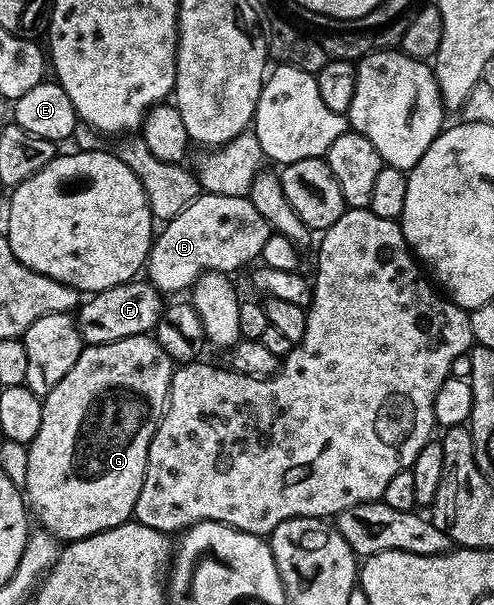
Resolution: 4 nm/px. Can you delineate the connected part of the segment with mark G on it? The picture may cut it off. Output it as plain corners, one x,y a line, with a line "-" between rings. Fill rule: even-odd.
150,334
137,337
125,337
121,341
109,341
96,347
84,346
83,352
77,357
77,365
57,381
55,388
43,399
43,412
41,413
41,429
37,429
37,437
26,448
27,451
27,487
25,483
25,498
30,510
40,519
42,530
54,535
56,540
70,541
72,539
84,539
90,535
101,533
105,529
113,529
117,525
128,522
134,516
137,497
141,493
141,485
147,468
149,457
149,441
153,441
153,433
157,425
163,419
163,413
167,410
167,398
169,397
169,385
173,360
167,356
165,349
161,349
159,342

